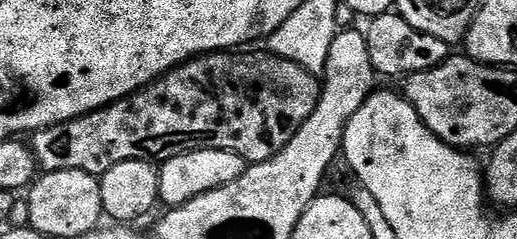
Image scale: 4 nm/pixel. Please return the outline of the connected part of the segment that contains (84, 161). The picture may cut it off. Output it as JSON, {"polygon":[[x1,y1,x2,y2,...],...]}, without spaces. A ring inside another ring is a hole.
{"polygon":[[233,50,211,52,188,60,152,84,114,104,95,110,90,116,80,116,50,128,39,129,31,136,33,157,37,160,38,169,42,173,79,170,99,178,111,170,111,166,119,166,119,162,124,160,164,162,184,152,204,148,239,154,246,165,269,160,279,154,279,150,283,150,283,146,295,138,299,126,311,118,321,98,321,86,318,77,303,70,303,66,295,62,279,58,268,50,249,51,253,50,245,50,240,54]]}

